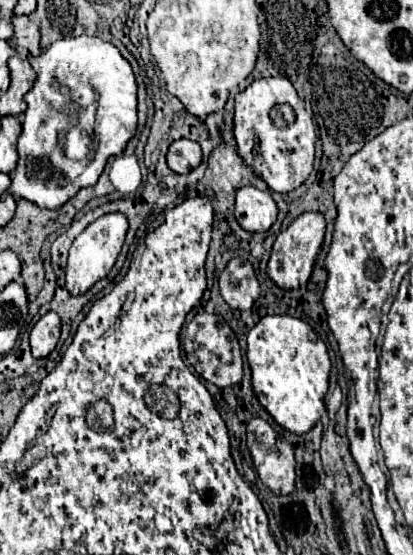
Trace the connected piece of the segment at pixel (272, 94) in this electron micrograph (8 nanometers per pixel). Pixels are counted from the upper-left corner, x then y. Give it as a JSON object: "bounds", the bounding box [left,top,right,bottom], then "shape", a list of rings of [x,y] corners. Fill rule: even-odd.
{"bounds":[234,76,316,192],"shape":[[[284,76],[254,80],[246,90],[236,94],[234,138],[240,158],[274,192],[296,190],[312,172],[316,130],[304,110],[304,102]]]}

